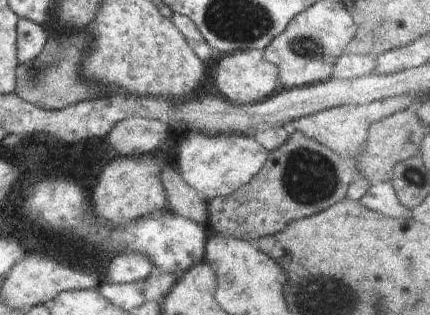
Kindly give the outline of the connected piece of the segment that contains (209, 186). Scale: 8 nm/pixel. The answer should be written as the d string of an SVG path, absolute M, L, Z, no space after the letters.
M189 131L177 146L177 164L183 180L198 192L203 201L209 203L213 198L229 196L247 184L261 170L269 153L250 134L219 133L207 136Z

